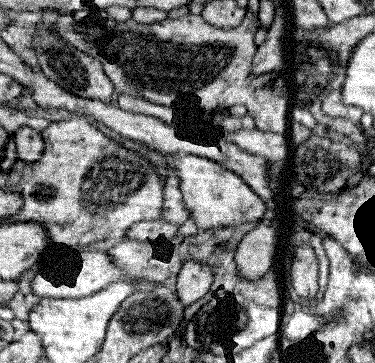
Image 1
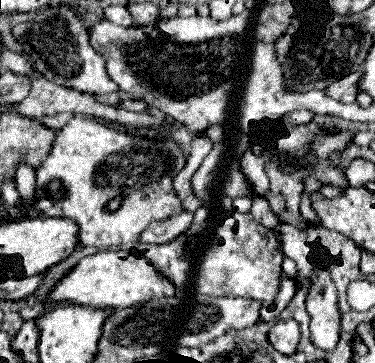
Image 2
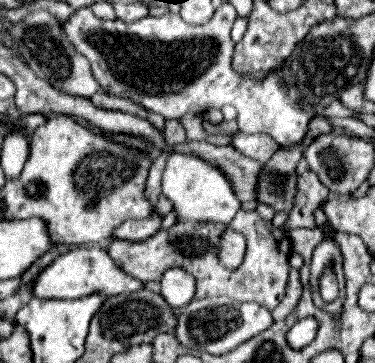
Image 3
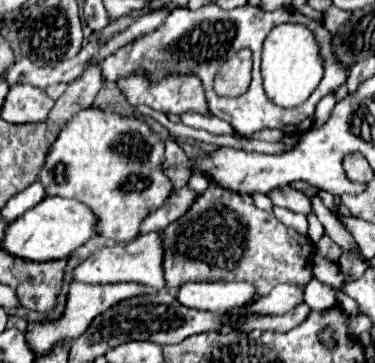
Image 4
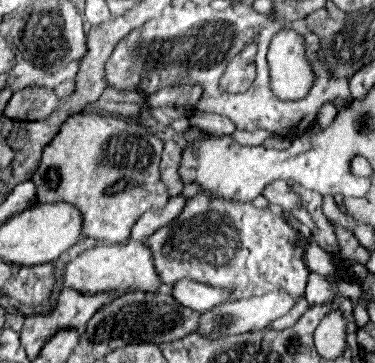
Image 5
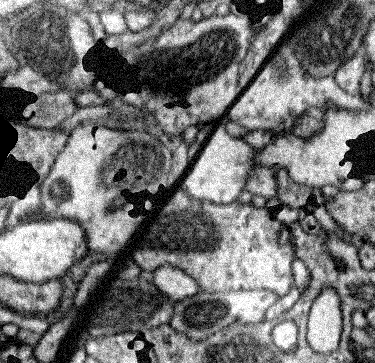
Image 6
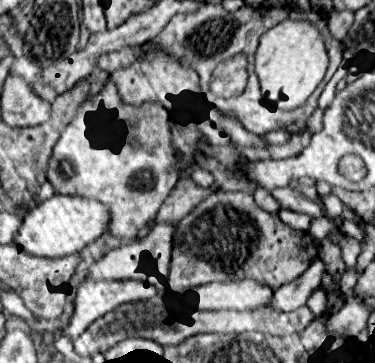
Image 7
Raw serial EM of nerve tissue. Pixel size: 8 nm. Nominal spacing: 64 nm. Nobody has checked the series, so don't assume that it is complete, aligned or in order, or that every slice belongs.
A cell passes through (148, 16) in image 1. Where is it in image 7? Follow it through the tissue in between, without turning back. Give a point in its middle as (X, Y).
(119, 5)

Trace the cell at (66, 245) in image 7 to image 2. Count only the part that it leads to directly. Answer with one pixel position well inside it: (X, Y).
(27, 248)

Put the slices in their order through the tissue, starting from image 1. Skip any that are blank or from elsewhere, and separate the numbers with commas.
1, 3, 2, 6, 5, 4, 7

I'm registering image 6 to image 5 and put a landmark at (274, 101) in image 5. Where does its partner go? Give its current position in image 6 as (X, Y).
(265, 95)

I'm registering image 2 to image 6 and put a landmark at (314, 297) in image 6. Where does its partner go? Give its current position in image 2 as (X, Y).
(312, 301)

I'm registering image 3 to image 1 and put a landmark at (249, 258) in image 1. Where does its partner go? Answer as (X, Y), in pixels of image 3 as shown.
(223, 259)

